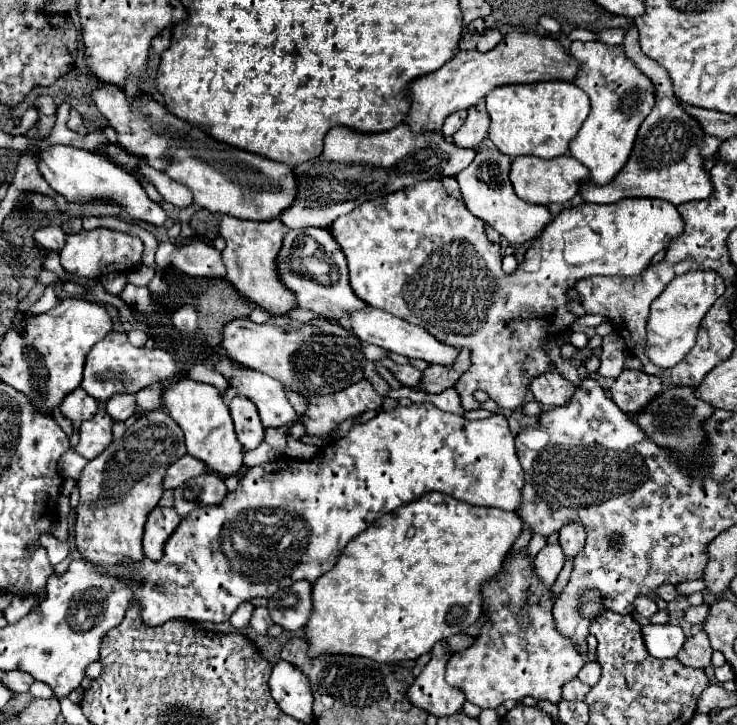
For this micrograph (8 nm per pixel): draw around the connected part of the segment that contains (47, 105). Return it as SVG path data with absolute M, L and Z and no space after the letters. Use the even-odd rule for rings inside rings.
M41 95L35 105L37 105L37 111L41 115L55 115L57 113L57 105L53 103L53 99L49 95Z

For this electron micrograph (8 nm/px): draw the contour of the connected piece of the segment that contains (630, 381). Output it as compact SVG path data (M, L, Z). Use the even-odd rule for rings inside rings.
M623 369L623 373L611 385L611 399L625 413L637 413L651 397L663 389L663 383L655 375L647 375L639 369Z

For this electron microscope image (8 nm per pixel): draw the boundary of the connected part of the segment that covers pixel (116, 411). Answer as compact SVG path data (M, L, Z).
M119 393L115 397L111 397L111 401L105 403L107 413L115 419L115 421L127 421L137 407L137 393Z

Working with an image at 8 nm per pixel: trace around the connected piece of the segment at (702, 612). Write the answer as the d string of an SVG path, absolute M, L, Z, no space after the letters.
M703 603L703 605L699 605L699 607L691 607L687 613L685 613L685 619L689 621L689 623L693 623L693 625L703 625L703 621L707 621L707 613L709 613L709 605L707 603Z

